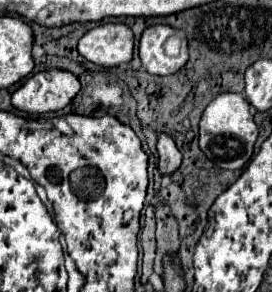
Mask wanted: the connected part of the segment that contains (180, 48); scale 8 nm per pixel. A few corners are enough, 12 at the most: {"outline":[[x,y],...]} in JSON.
{"outline":[[152,25],[140,61],[152,75],[172,75],[188,61],[183,31]]}

